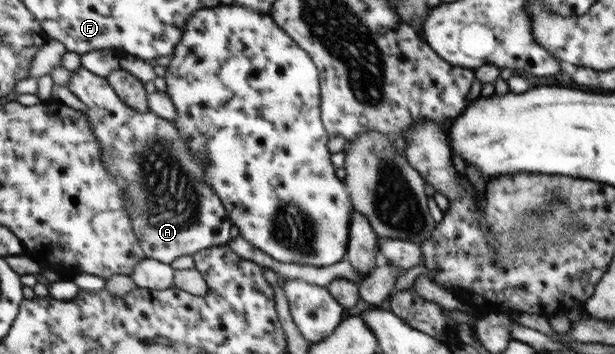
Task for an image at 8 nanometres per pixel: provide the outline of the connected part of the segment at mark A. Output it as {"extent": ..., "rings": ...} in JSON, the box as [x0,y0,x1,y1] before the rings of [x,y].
{"extent":[67,67,233,264],"rings":[[[84,67],[71,72],[67,87],[89,108],[86,115],[93,134],[101,143],[101,158],[104,159],[107,170],[118,180],[125,182],[123,190],[130,205],[129,214],[133,214],[133,230],[140,237],[145,258],[171,264],[182,256],[193,256],[202,250],[227,244],[231,239],[230,227],[233,222],[220,198],[204,180],[207,160],[197,157],[190,150],[174,121],[160,118],[150,110],[134,110],[116,94],[106,76],[94,74]]]}

